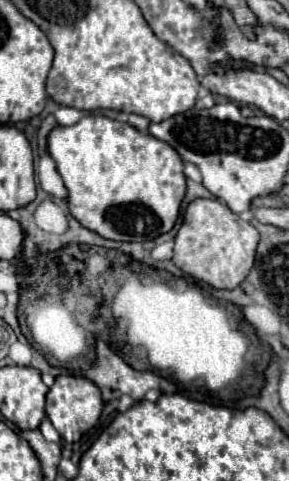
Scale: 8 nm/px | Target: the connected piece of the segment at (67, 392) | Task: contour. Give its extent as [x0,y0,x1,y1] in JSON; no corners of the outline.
[46,375,102,441]

